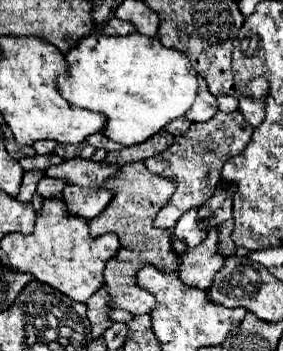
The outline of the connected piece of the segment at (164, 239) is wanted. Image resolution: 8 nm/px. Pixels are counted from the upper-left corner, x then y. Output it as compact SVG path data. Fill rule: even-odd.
M131 162L123 166L123 172L119 176L111 178L103 186L113 190L115 196L99 216L89 220L89 228L93 236L117 232L121 240L121 252L105 268L105 284L111 292L111 306L127 310L131 314L149 314L155 308L155 296L137 284L135 276L139 268L145 264L153 264L164 272L175 272L180 266L179 256L171 246L171 230L153 226L157 212L175 192L175 180L149 172L145 162Z

